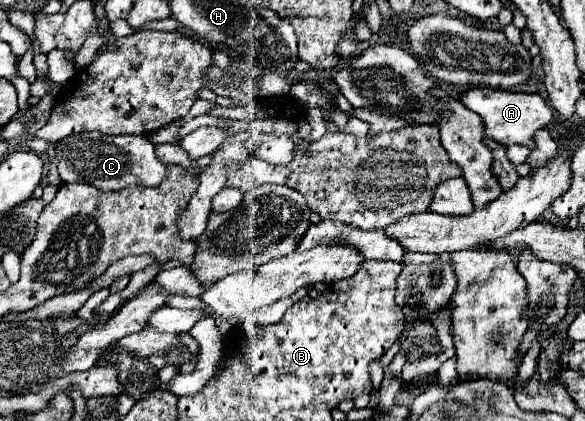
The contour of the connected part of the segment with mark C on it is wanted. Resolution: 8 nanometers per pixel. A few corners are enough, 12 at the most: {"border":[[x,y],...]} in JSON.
{"border":[[81,132],[55,142],[61,182],[157,186],[145,136]]}

